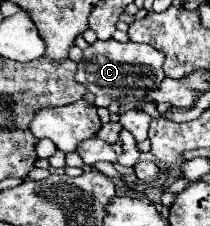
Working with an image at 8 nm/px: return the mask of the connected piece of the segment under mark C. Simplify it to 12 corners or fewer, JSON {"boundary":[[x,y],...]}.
{"boundary":[[95,40],[75,80],[95,106],[141,98],[165,78],[149,44]]}

